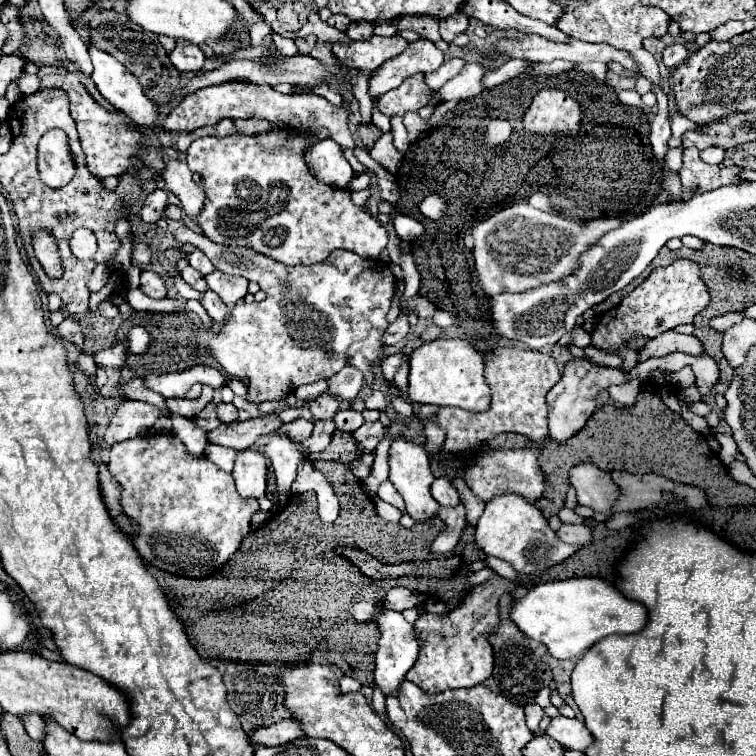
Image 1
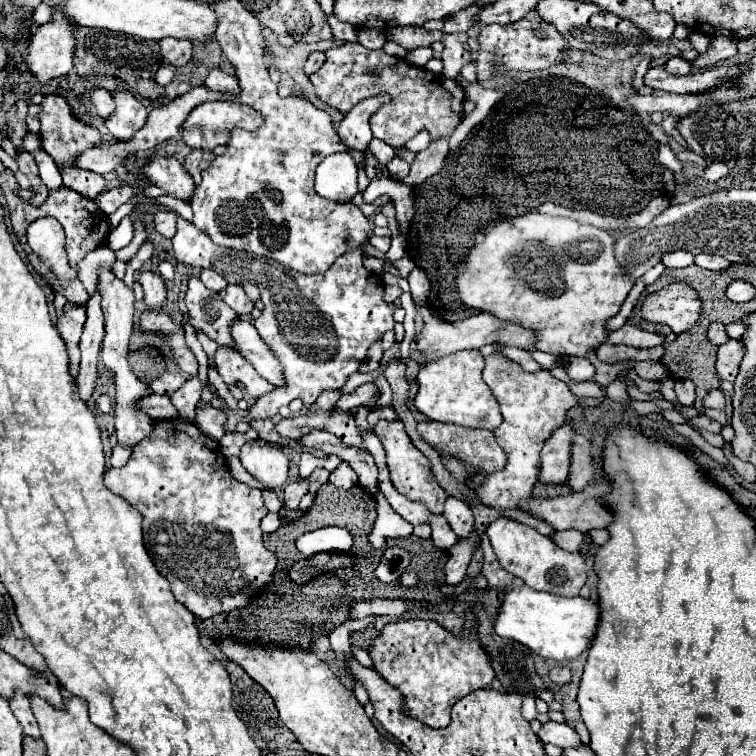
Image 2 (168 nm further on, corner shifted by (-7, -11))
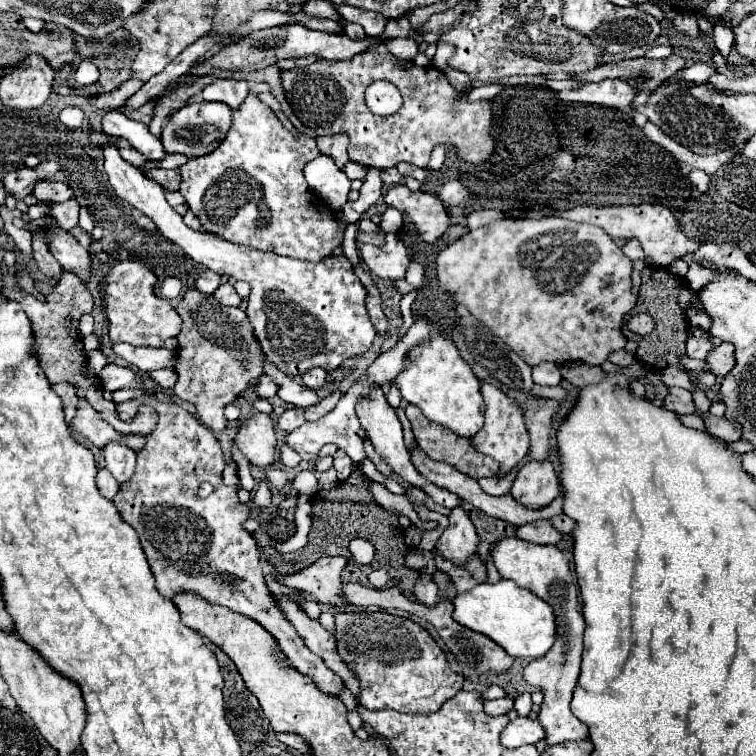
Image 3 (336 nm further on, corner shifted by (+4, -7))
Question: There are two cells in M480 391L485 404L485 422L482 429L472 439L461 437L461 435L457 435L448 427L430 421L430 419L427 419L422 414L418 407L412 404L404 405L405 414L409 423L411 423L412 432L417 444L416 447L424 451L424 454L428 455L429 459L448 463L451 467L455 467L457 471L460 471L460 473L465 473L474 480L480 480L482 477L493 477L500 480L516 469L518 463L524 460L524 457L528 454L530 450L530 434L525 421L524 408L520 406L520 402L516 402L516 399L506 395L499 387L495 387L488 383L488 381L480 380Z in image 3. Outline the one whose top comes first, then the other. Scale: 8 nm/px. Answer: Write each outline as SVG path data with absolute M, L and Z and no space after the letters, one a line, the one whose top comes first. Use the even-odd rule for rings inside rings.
M480 380L480 391L485 404L485 422L482 429L472 438L474 448L490 455L499 463L495 479L502 479L516 469L530 450L530 434L524 416L524 408L511 396L506 395L499 387Z
M406 404L404 408L406 417L409 423L411 423L412 432L417 444L416 447L424 451L424 454L428 455L429 459L448 463L451 467L455 467L457 471L460 471L460 473L465 473L474 480L480 480L482 477L495 478L499 470L499 463L490 455L486 455L474 448L471 438L461 437L461 435L457 435L448 427L430 421L422 414L418 407L412 404Z

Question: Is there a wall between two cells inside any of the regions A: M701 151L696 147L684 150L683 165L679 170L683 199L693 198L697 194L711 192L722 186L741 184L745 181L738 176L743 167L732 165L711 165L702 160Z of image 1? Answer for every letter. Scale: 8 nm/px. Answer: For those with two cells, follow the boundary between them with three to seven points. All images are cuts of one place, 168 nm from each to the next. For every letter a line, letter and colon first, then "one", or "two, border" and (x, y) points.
A: one

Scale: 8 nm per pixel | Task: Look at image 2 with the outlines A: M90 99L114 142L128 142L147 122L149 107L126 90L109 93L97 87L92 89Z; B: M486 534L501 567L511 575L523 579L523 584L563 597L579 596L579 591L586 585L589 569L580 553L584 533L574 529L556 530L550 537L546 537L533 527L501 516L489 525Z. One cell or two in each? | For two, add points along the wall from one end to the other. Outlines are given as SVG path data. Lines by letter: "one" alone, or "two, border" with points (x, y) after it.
A: two, border (112, 93), (115, 108), (105, 120)
B: two, border (549, 538), (565, 550), (579, 552)

